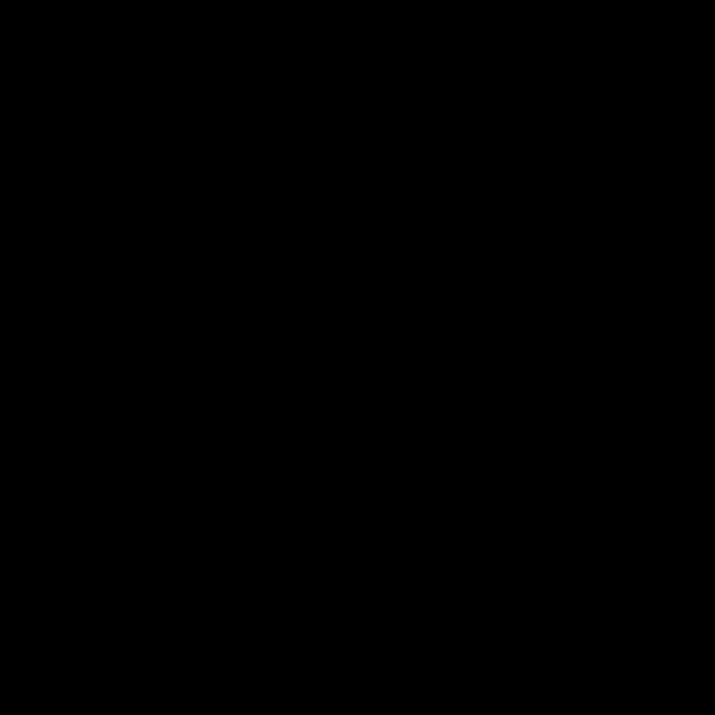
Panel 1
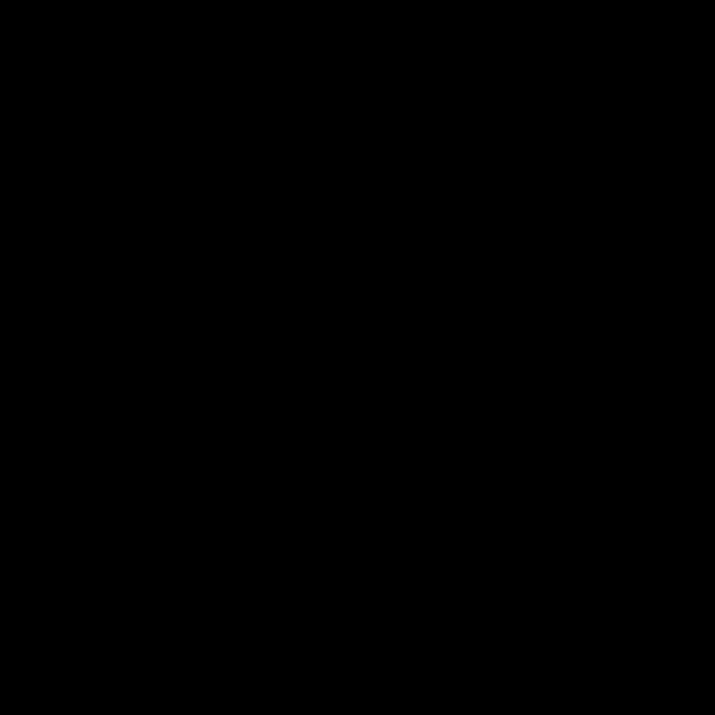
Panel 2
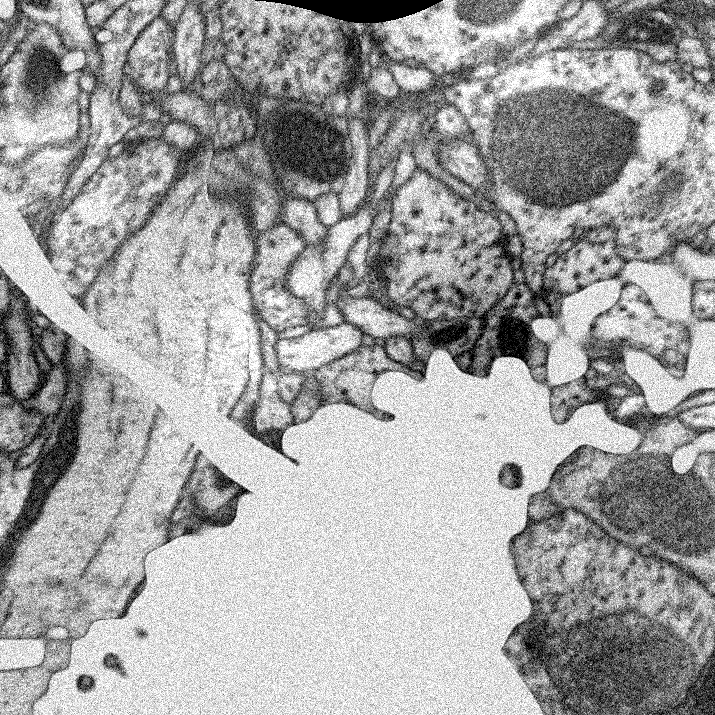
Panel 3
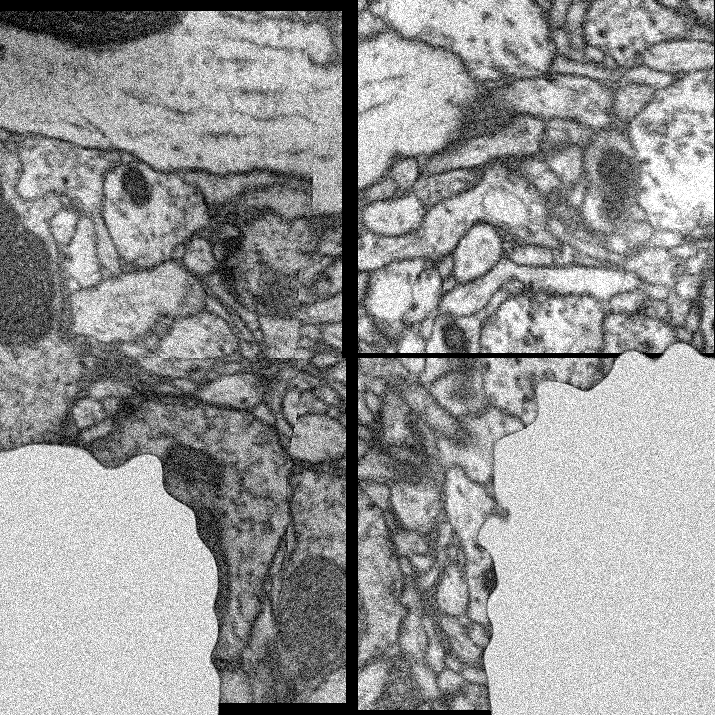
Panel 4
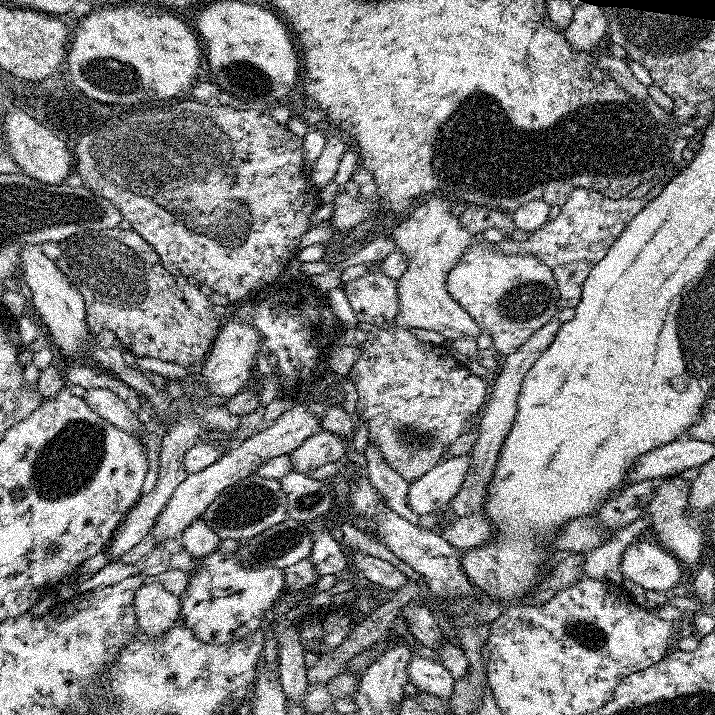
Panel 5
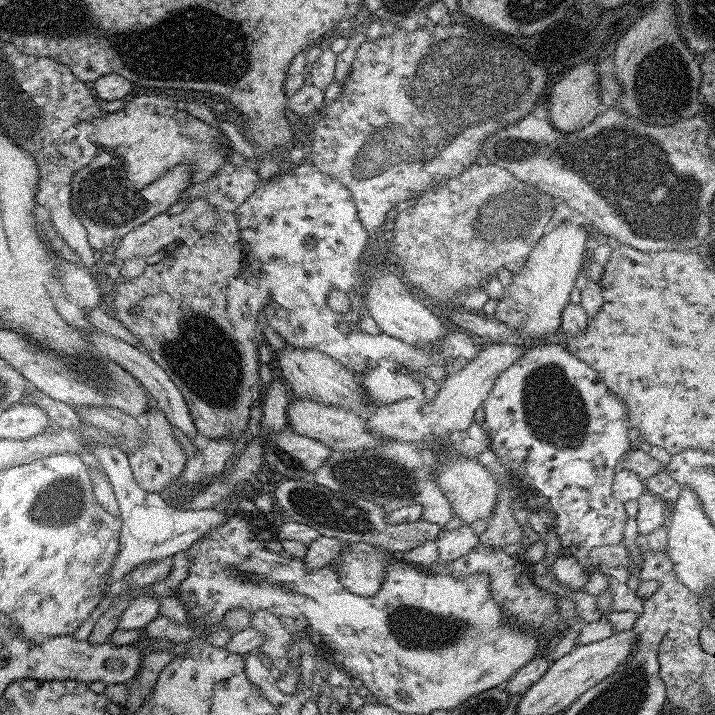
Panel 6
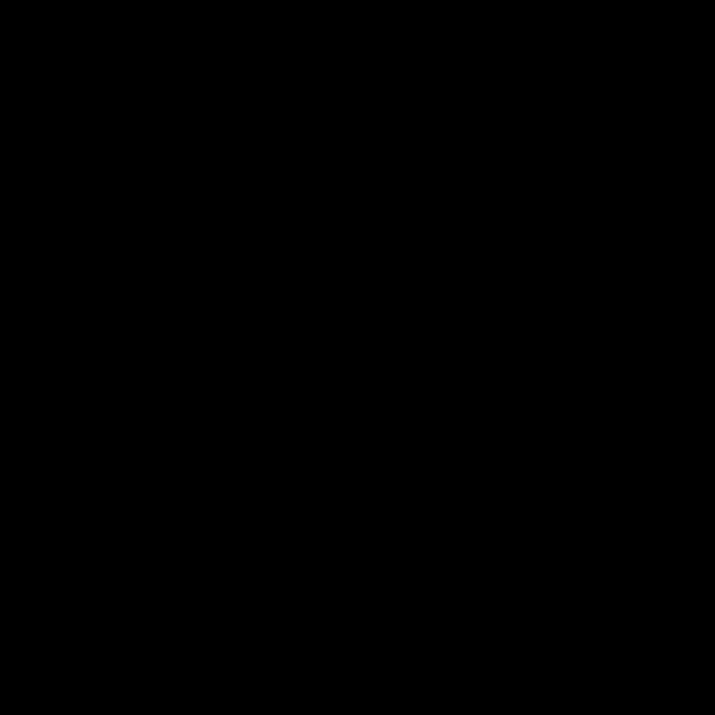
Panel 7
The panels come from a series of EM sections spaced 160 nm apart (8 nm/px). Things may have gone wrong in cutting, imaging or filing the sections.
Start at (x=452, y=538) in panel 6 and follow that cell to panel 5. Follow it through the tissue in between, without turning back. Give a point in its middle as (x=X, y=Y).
(x=158, y=611)

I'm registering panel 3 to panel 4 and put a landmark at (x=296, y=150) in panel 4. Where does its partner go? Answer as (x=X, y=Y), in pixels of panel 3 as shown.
(x=211, y=394)

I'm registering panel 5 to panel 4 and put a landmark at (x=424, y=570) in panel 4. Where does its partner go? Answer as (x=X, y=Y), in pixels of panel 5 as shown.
(x=118, y=377)

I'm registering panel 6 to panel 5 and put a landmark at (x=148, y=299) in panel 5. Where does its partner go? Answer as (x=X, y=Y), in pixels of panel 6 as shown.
(x=462, y=240)

